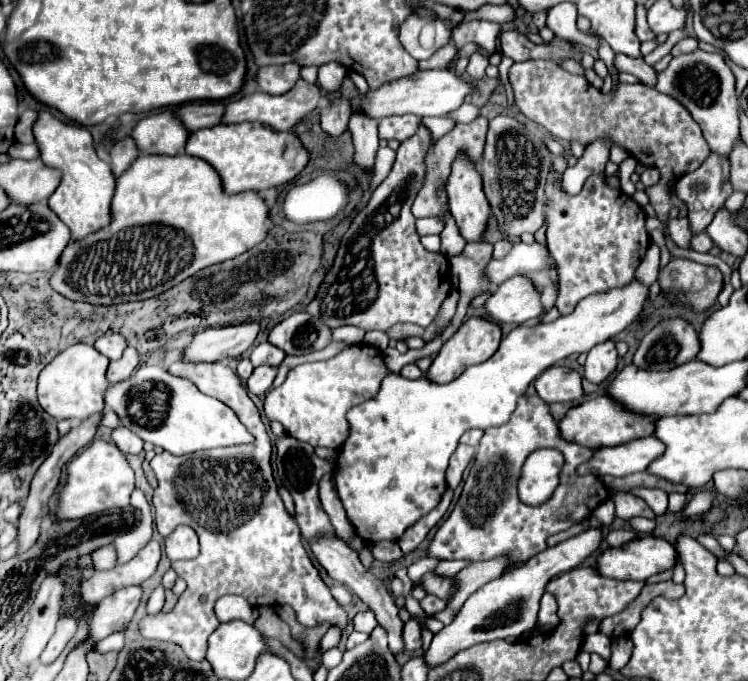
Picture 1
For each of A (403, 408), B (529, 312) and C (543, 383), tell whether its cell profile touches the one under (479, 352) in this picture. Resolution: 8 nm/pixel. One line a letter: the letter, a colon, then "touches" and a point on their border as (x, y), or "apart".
A: touches (465, 369)
B: touches (492, 320)
C: apart

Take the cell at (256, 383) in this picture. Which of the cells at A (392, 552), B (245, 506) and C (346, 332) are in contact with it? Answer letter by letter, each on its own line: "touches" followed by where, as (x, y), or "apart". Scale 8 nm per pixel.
A: apart
B: touches (246, 388)
C: apart

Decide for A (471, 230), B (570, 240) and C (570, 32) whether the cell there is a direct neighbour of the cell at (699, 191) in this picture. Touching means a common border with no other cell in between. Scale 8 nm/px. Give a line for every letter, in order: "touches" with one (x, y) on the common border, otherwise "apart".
A: apart
B: apart
C: apart

